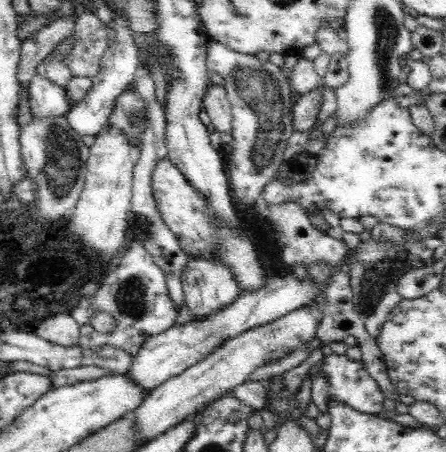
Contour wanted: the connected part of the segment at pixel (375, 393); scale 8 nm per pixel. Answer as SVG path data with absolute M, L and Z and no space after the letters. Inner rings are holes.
M333 352L319 361L318 373L312 377L319 377L319 375L323 375L329 384L328 401L342 401L345 405L361 413L381 414L385 412L384 393L375 378L371 377L371 374L365 369L362 361L351 360L346 354L338 355Z

